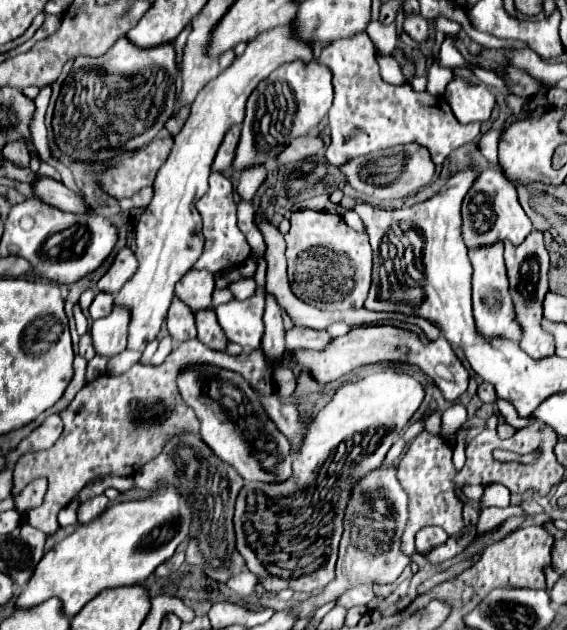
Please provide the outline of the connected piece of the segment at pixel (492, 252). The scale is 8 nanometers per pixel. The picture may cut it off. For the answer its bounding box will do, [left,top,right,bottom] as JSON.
[470,242,522,340]

